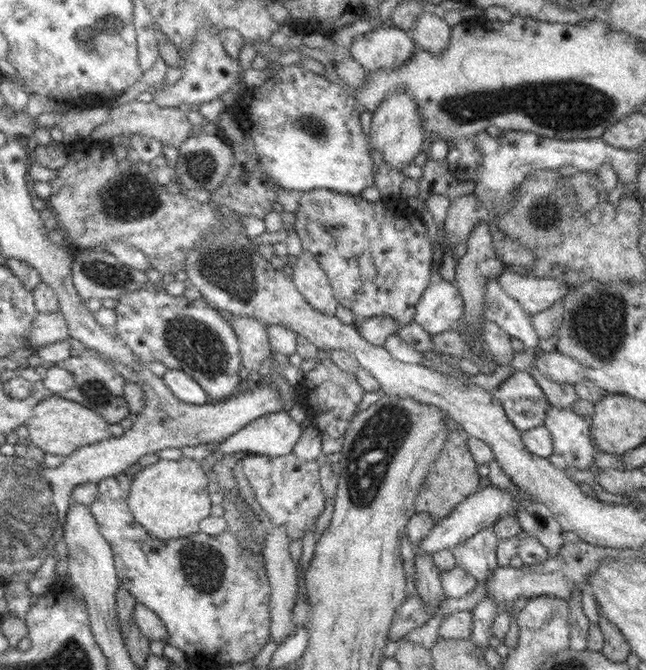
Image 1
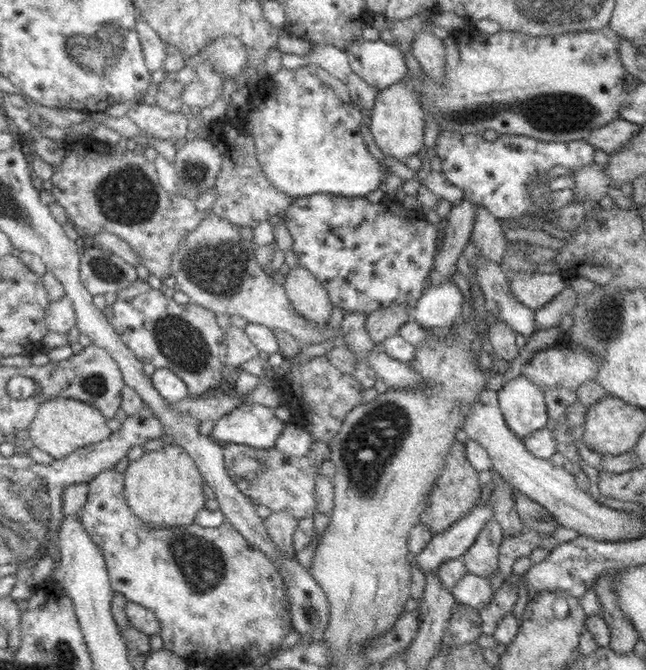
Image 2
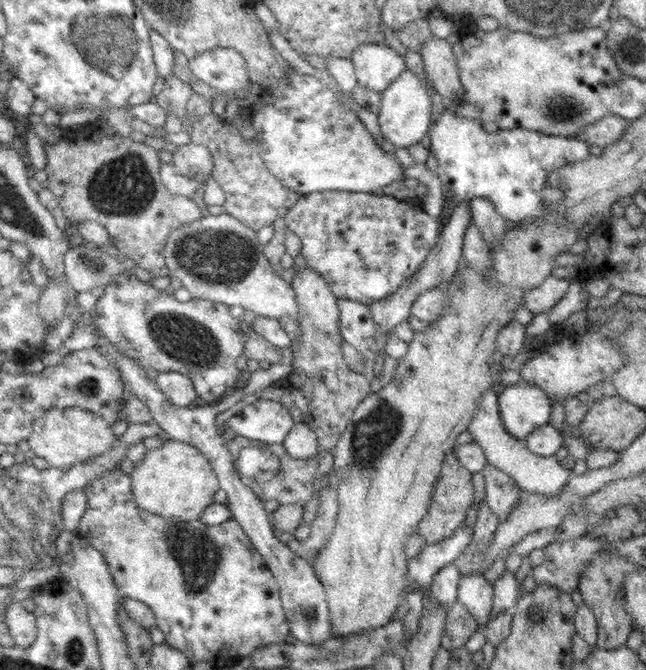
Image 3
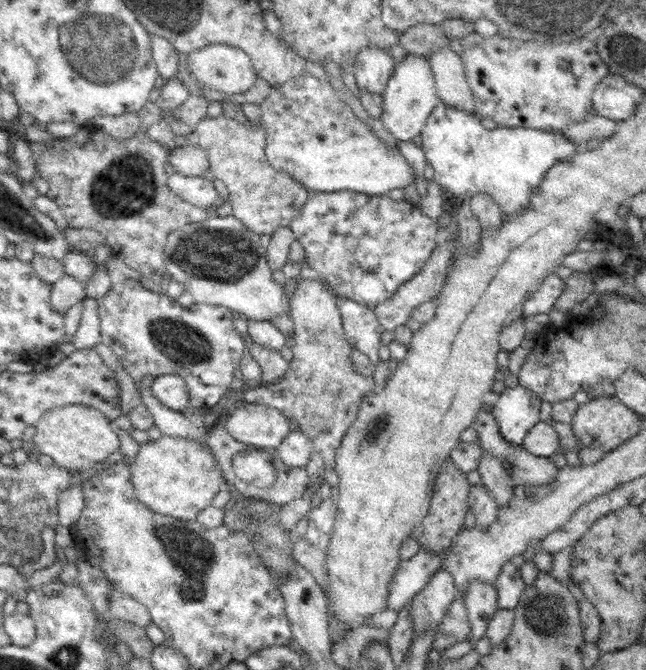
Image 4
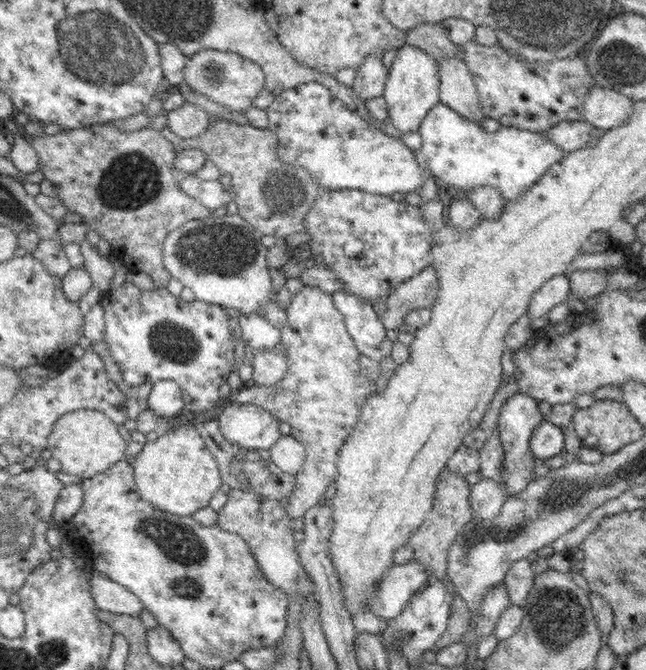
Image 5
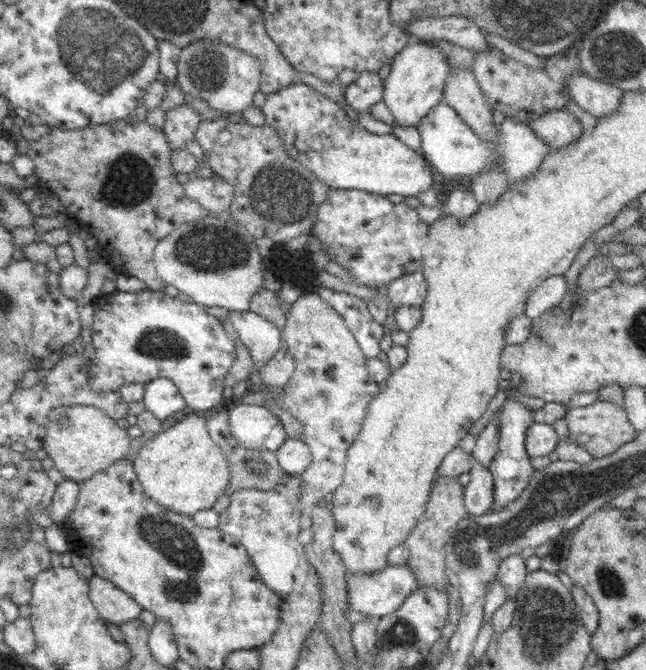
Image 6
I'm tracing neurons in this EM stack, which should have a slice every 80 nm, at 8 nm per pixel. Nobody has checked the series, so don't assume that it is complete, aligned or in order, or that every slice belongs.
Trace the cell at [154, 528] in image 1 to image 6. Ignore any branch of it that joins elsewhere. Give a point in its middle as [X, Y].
[182, 468]

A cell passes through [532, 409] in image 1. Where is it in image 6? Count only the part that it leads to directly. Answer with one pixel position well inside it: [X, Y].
[511, 470]

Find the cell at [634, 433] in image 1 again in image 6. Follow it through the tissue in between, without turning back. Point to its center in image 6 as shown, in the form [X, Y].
[602, 428]

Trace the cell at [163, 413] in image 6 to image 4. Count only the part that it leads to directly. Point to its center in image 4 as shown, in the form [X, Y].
[172, 389]

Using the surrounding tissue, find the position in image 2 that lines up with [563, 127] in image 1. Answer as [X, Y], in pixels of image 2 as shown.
[557, 132]

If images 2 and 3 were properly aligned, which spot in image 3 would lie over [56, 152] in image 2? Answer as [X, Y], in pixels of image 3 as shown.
[57, 140]

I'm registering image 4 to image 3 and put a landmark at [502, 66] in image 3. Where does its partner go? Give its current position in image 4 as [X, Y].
[500, 67]

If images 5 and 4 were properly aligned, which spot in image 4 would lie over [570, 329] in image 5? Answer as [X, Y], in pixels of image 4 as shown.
[568, 329]

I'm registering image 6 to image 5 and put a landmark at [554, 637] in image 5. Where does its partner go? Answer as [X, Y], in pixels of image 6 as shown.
[543, 638]

